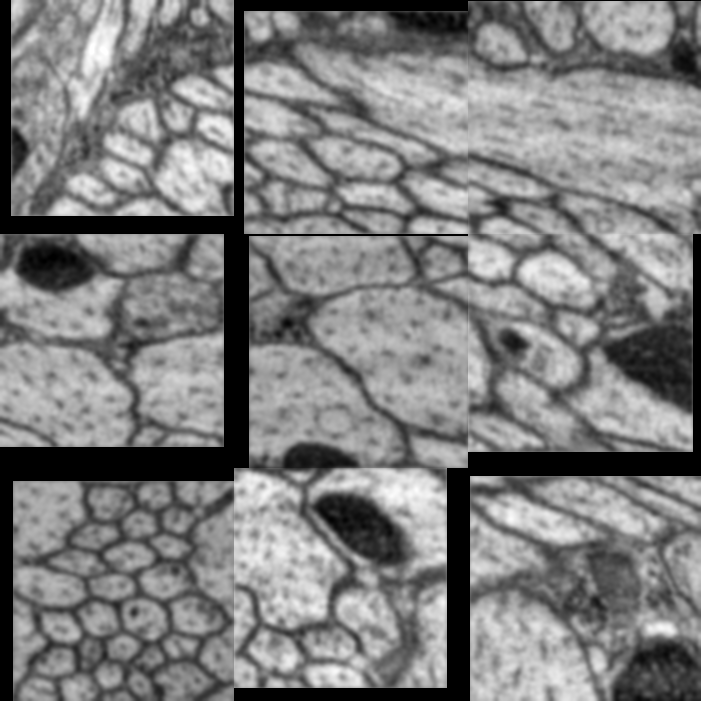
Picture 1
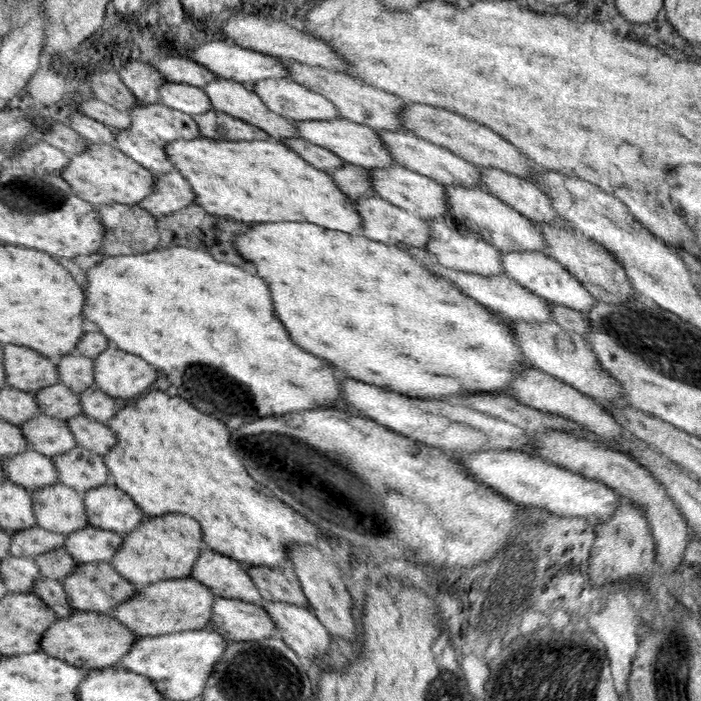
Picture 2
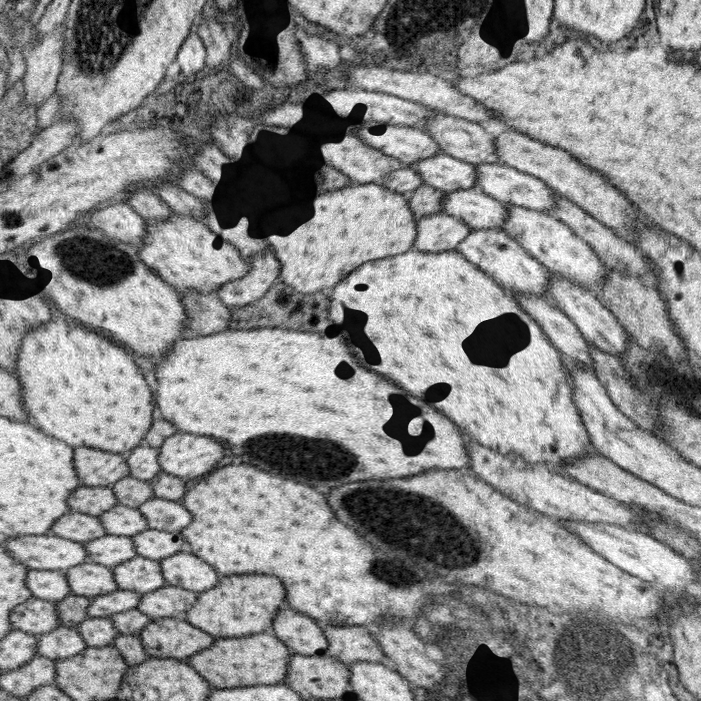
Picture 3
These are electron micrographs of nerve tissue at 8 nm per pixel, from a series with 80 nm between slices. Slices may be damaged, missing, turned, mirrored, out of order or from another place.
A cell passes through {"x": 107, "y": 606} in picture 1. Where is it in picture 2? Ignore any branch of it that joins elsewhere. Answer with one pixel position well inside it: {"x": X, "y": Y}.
{"x": 11, "y": 507}

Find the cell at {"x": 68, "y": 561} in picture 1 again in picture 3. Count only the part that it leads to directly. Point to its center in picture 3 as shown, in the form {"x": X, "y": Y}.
{"x": 81, "y": 528}

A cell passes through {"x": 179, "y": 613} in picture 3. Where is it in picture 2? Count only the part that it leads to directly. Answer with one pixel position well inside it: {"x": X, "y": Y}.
{"x": 94, "y": 544}

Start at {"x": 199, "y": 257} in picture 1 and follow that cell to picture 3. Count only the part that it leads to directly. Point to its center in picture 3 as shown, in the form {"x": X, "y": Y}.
{"x": 264, "y": 273}

